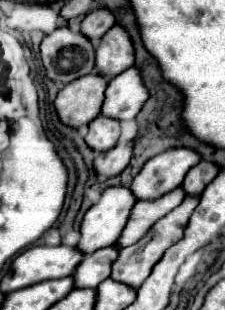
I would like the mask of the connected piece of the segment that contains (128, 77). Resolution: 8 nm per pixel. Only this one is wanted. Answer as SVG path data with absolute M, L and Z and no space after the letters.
M130 66L128 70L124 70L124 74L108 82L102 114L118 118L123 135L121 137L134 139L137 132L136 114L140 112L140 106L144 106L146 100L148 90L144 90L144 82L140 82L136 66Z

